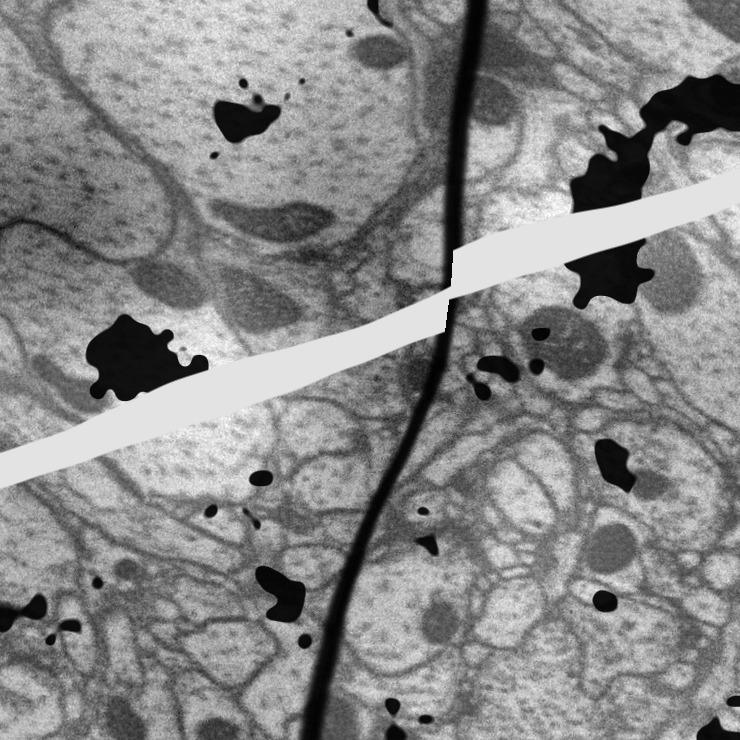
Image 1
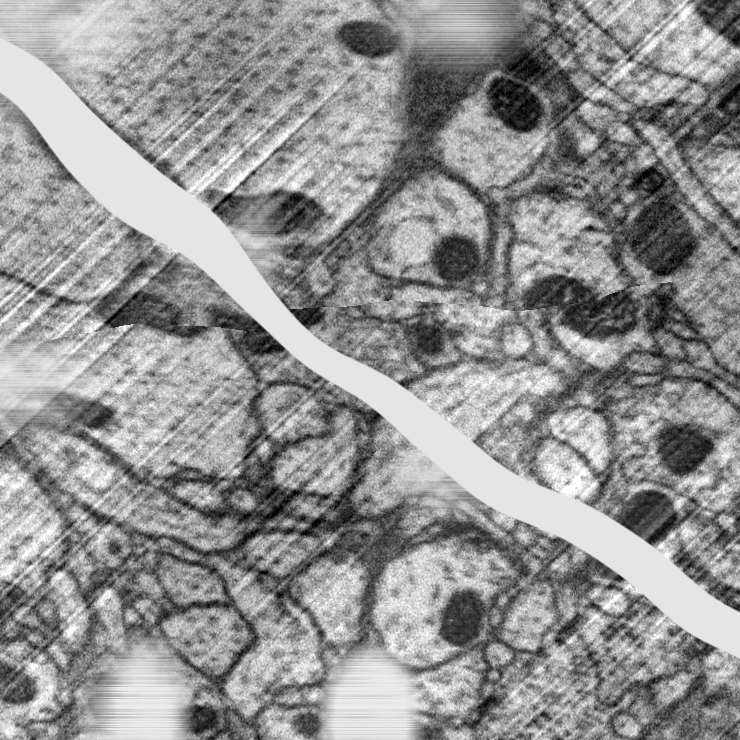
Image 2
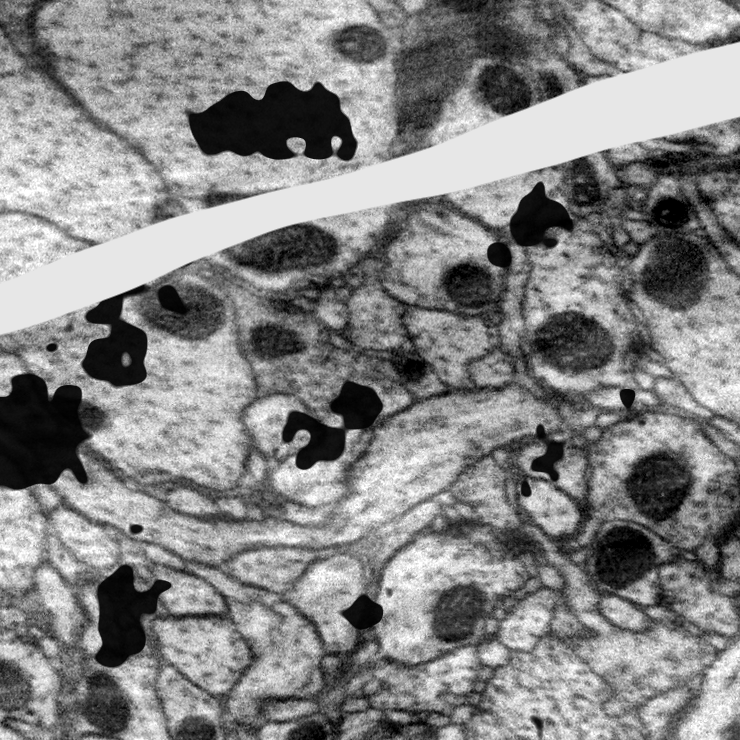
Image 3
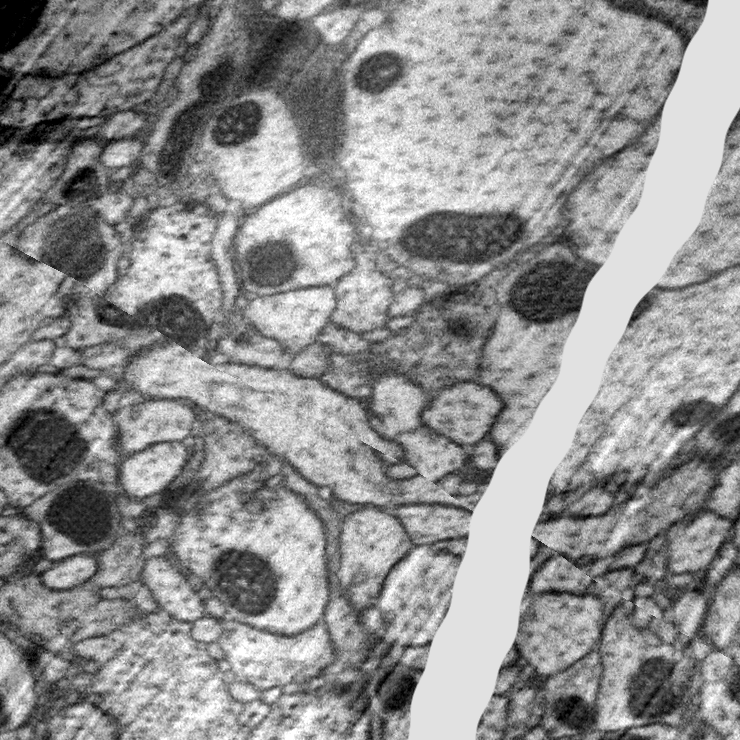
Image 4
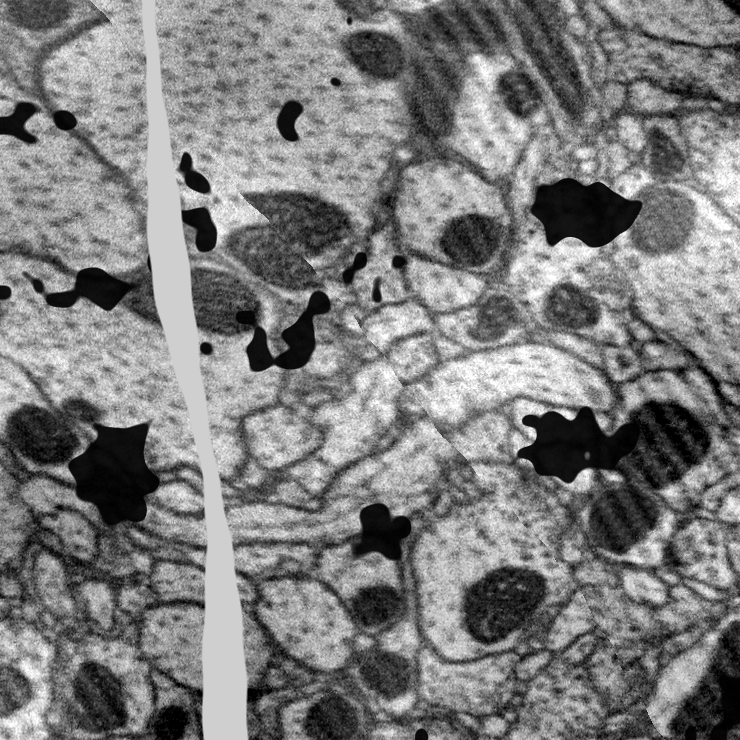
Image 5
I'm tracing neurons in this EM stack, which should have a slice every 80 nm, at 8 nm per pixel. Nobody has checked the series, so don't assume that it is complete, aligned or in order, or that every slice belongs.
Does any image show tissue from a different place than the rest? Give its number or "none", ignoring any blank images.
none

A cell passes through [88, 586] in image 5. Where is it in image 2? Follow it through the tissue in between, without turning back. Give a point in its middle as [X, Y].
[110, 605]

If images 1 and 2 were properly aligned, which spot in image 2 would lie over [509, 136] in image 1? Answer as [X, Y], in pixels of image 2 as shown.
[535, 146]

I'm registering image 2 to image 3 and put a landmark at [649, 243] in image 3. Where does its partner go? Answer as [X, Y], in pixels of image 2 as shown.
[633, 206]

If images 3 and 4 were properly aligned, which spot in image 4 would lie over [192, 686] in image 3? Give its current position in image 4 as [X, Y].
[571, 666]

